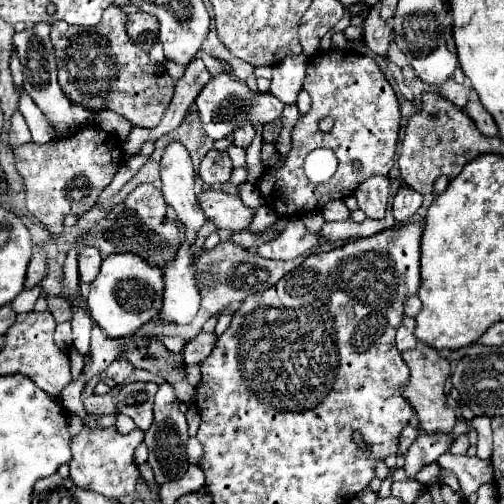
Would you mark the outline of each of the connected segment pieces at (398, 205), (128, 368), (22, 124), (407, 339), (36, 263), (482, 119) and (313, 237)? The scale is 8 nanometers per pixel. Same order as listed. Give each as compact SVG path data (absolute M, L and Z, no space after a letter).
M409 186L399 188L393 198L395 222L403 224L405 220L409 220L415 214L415 210L421 206L421 202L423 202L423 196L419 192L415 192L413 188L409 188Z
M113 362L109 364L109 368L105 370L105 374L115 382L115 384L123 384L123 380L127 380L133 372L133 364L131 362Z
M15 112L15 116L11 118L11 128L9 128L9 132L7 132L7 138L9 138L9 148L11 148L11 150L15 150L15 148L19 148L19 146L31 142L29 126L27 126L25 118L23 118L19 112Z
M405 316L403 322L401 322L401 326L399 326L399 330L397 330L397 350L401 354L407 352L407 350L411 350L411 348L415 348L417 338L415 338L413 330L415 330L415 318Z
M35 250L33 252L33 258L31 258L31 264L27 268L27 280L25 280L25 288L31 288L35 284L41 282L41 278L45 276L45 256Z
M467 102L465 106L467 116L477 124L477 128L485 134L485 136L497 136L499 128L495 124L495 120L491 118L491 114L479 104L479 102Z
M291 218L287 228L277 236L277 240L259 246L257 254L273 260L293 260L301 256L305 250L317 248L319 244L321 244L319 234L309 232L301 222L301 218Z

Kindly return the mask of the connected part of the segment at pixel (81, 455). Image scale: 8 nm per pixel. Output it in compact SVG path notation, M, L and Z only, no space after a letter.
M83 426L77 436L71 440L71 452L73 460L69 464L71 468L71 480L75 486L83 490L93 490L103 496L109 496L109 500L119 500L123 496L133 496L137 482L141 478L139 466L135 464L133 452L143 442L143 432L133 430L131 434L121 434L115 426L111 428L91 428Z

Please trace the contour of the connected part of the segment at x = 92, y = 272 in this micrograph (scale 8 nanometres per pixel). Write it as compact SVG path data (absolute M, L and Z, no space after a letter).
M85 248L79 254L79 274L81 274L81 282L89 284L95 280L95 276L99 274L99 266L101 266L101 254L95 248Z

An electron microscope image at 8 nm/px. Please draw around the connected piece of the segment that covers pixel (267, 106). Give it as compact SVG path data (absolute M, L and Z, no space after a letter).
M227 74L211 78L209 84L197 96L195 104L197 104L197 110L201 114L203 128L205 128L207 136L213 138L213 140L227 138L245 120L253 120L253 126L257 128L257 132L261 132L261 128L265 124L281 118L281 112L283 112L283 106L285 106L281 100L275 100L275 96L267 96L265 92L251 94L251 90L247 88L245 82L233 80Z

